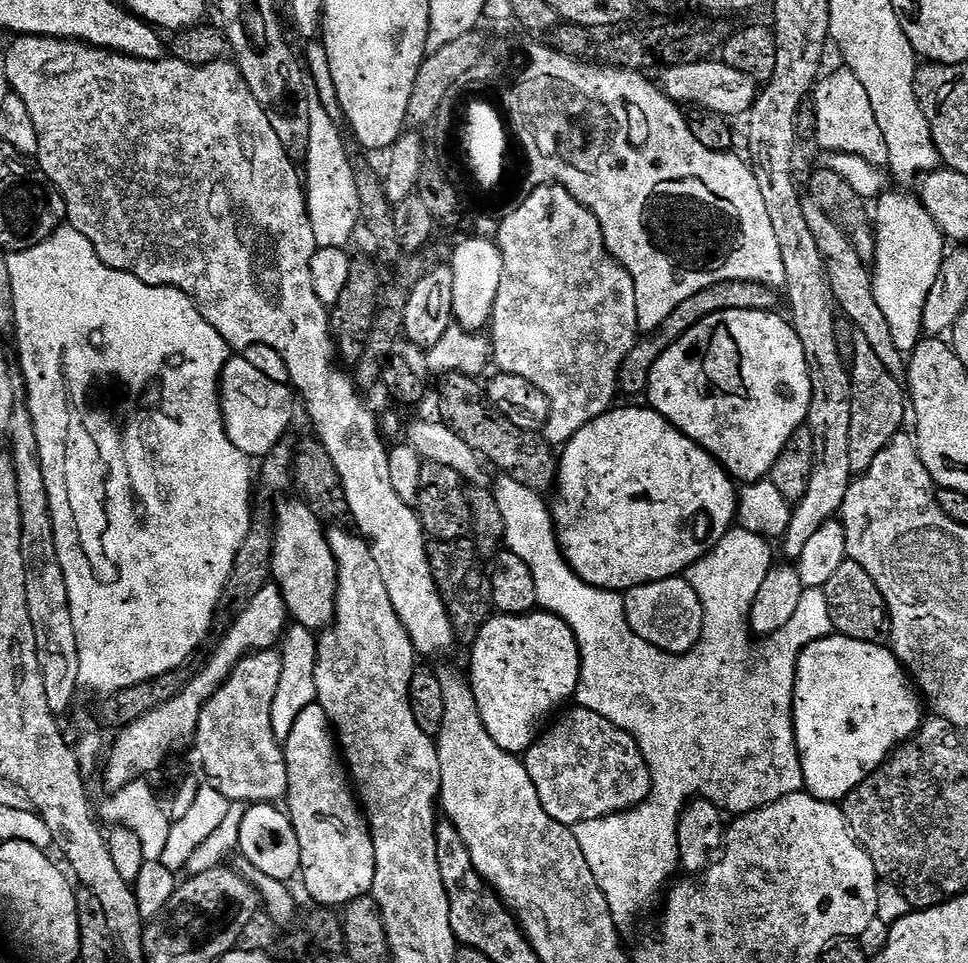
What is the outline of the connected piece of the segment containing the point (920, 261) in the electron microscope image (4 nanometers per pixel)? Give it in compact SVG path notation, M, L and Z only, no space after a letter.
M892 191L880 193L872 212L876 233L872 285L874 298L878 298L878 306L890 325L894 346L898 346L900 352L911 354L922 339L922 306L926 304L930 286L934 286L934 278L940 273L946 255L946 237L919 198L913 193L911 196L908 192Z

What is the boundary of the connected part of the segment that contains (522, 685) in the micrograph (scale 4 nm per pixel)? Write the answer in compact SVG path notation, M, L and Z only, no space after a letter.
M533 610L524 616L496 614L484 623L471 648L470 683L474 702L478 702L478 714L482 714L482 726L486 726L490 738L494 738L502 750L513 754L527 752L536 737L541 735L540 723L559 704L575 697L580 681L580 647L574 638L574 630L566 626L561 616L543 610Z

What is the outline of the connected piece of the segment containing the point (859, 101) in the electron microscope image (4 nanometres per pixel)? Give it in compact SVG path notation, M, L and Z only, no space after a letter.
M847 70L826 76L814 89L816 133L821 141L824 139L823 147L846 154L858 154L858 158L866 158L866 162L877 166L887 165L886 138L882 138L882 130L878 130L878 118L874 118L874 110L870 110L866 86L862 86L855 74Z

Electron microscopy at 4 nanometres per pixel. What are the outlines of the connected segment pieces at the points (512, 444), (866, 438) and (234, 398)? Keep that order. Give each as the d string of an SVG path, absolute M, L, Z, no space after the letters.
M445 372L439 377L440 385L436 388L436 400L440 403L439 419L458 434L489 465L497 468L497 473L530 486L530 490L541 494L547 493L556 483L558 456L553 445L544 439L540 432L521 430L510 422L489 402L481 381L474 376L461 372Z
M856 332L854 338L855 354L854 362L849 367L851 374L851 420L849 431L849 455L850 466L854 474L865 472L869 468L874 458L882 452L882 450L894 440L897 434L903 429L904 416L908 414L908 400L905 389L894 378L886 366L878 359L878 354L867 343L867 339L863 337L861 332Z
M233 355L220 375L220 409L230 442L234 442L234 446L238 446L238 450L250 458L267 456L276 444L289 435L292 396L294 400L293 389L288 384L279 384L266 378L266 374L246 362L244 355Z

